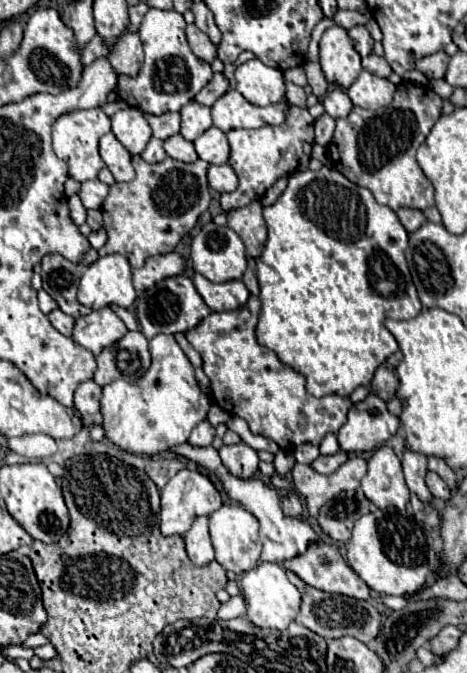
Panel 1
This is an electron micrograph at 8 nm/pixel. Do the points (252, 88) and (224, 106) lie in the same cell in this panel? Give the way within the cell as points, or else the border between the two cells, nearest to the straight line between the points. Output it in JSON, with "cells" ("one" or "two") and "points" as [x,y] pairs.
{"cells":"two","points":[[233,88],[239,91],[249,103],[259,107],[274,105],[285,98]]}

